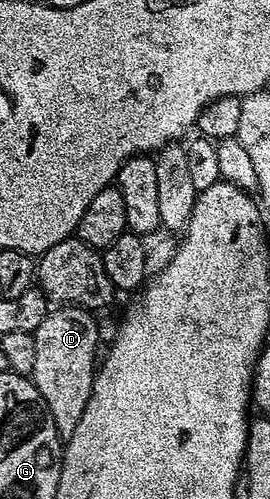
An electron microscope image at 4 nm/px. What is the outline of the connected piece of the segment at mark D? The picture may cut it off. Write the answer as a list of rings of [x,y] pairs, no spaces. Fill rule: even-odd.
[[[57,305],[49,309],[48,315],[38,324],[34,331],[35,361],[33,372],[30,375],[32,383],[42,392],[50,412],[54,416],[54,424],[58,428],[61,439],[66,440],[78,428],[78,420],[82,420],[82,412],[86,412],[86,400],[90,400],[92,382],[96,378],[98,369],[98,354],[96,358],[96,345],[100,342],[100,330],[96,327],[97,315],[90,310],[84,310],[81,306]]]

